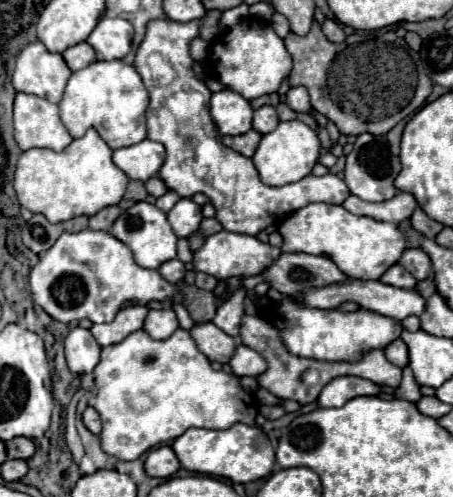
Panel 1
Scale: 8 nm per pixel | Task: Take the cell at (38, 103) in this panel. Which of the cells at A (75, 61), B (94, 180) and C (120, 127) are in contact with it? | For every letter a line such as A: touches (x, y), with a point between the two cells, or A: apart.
A: apart
B: touches (50, 148)
C: touches (63, 123)

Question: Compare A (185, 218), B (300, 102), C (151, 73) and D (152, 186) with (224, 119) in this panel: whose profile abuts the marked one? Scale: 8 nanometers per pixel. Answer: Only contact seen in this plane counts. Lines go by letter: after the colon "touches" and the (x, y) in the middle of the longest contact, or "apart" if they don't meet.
A: apart
B: apart
C: touches (212, 118)
D: apart

